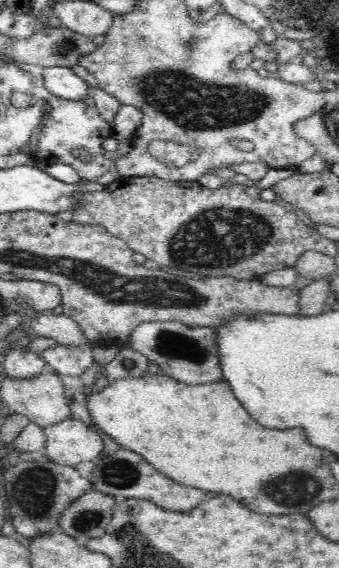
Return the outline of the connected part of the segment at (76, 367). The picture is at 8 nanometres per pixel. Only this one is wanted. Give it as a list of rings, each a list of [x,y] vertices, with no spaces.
[[[54,346],[41,353],[43,360],[47,363],[47,370],[61,376],[80,377],[88,371],[88,367],[94,362],[90,350],[76,351],[67,347]]]

